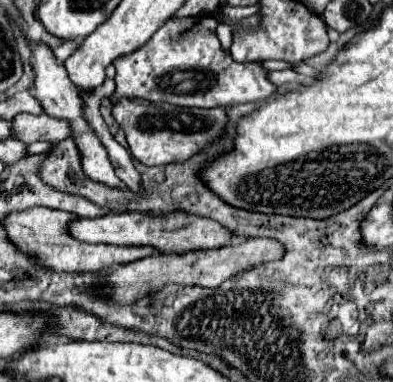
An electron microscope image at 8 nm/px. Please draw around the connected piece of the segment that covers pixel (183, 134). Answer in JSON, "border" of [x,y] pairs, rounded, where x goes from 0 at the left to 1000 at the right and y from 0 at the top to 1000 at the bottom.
{"border":[[[323,262],[288,277],[288,304],[318,346],[318,366],[338,414],[369,435],[405,435],[425,424],[471,424],[522,377],[552,366],[567,351],[578,304],[567,283],[537,288],[476,288],[435,272],[379,272],[359,262]]]}

